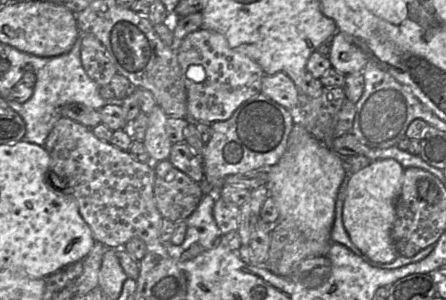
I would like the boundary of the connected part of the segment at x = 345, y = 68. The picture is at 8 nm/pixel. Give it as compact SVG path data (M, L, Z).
M337 31L332 36L331 51L328 56L331 67L343 75L362 72L368 59L346 34Z

